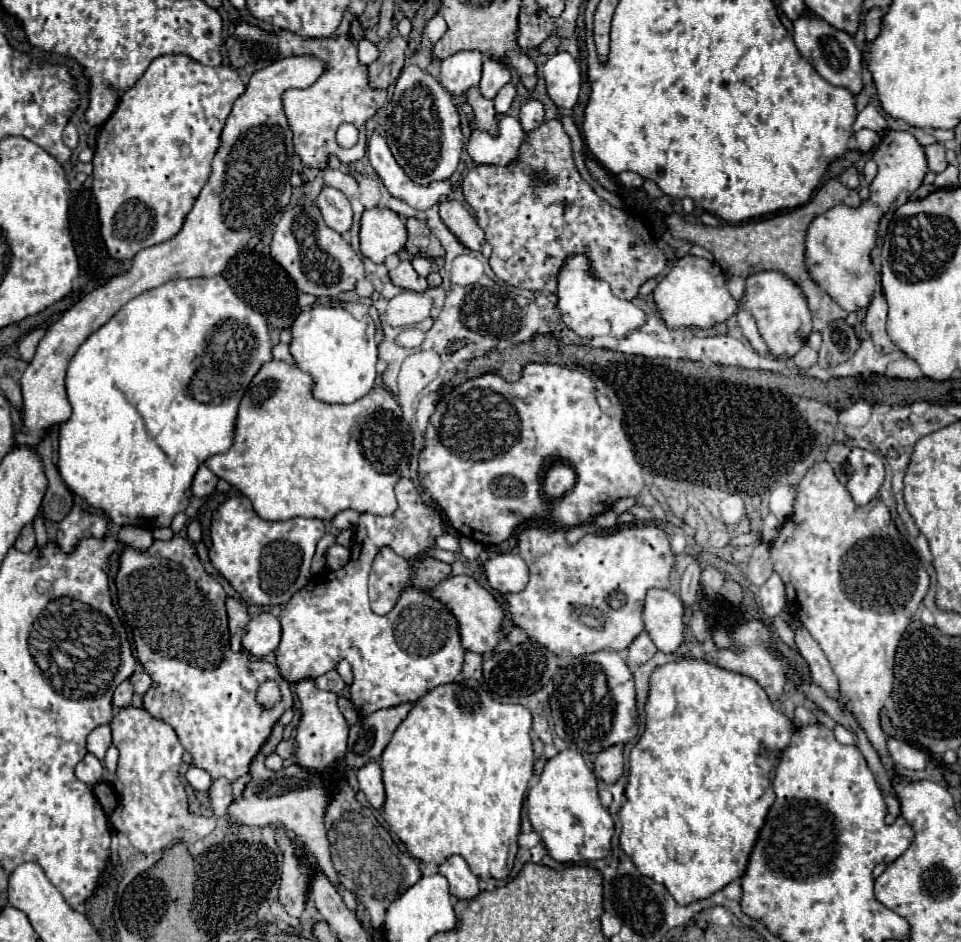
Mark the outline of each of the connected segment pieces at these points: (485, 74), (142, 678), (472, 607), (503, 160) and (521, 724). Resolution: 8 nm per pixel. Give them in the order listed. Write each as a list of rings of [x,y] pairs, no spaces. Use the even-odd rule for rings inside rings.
[[[490,56],[484,58],[482,64],[482,80],[480,80],[480,94],[484,98],[494,98],[498,90],[510,82],[510,68],[492,60]]]
[[[138,668],[138,670],[136,670],[128,680],[132,682],[132,688],[134,688],[136,694],[146,694],[146,690],[148,690],[150,684],[152,684],[150,676],[148,676],[144,670],[140,670],[140,668]]]
[[[448,576],[446,580],[438,582],[434,588],[426,590],[432,598],[440,600],[456,618],[458,630],[460,630],[460,642],[466,650],[478,652],[478,654],[488,654],[496,648],[496,644],[504,638],[500,634],[500,624],[506,614],[504,606],[496,600],[494,594],[490,594],[484,586],[478,584],[472,576]]]
[[[510,114],[498,116],[498,132],[472,130],[466,142],[466,154],[476,164],[510,164],[518,156],[524,130]]]
[[[462,680],[462,682],[452,682],[452,684],[444,684],[438,688],[432,688],[430,692],[426,692],[416,704],[414,708],[408,712],[408,716],[402,720],[402,724],[396,728],[396,732],[392,734],[392,740],[388,742],[388,746],[384,748],[382,756],[380,756],[380,766],[382,766],[382,776],[384,776],[384,788],[386,788],[386,800],[384,800],[384,820],[390,826],[390,832],[394,832],[408,848],[408,852],[418,858],[420,862],[428,864],[442,864],[446,858],[460,854],[470,870],[482,878],[506,878],[514,866],[514,858],[516,858],[516,850],[518,850],[518,834],[520,834],[520,812],[522,812],[522,802],[526,796],[526,788],[528,788],[528,780],[532,778],[532,764],[534,764],[534,754],[532,754],[532,740],[530,740],[530,728],[532,728],[532,714],[520,706],[520,704],[502,704],[496,702],[490,692],[486,690],[484,684],[476,682],[476,680]]]

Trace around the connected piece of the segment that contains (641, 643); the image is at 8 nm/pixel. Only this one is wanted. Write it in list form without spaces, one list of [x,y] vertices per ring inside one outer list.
[[[642,632],[628,646],[628,650],[626,650],[626,662],[628,662],[628,666],[644,664],[644,662],[648,662],[654,656],[654,652],[656,652],[654,642],[650,640],[650,636],[646,636],[646,632]]]

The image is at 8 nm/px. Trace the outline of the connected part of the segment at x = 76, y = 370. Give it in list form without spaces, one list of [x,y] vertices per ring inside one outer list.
[[[224,276],[212,278],[188,278],[188,280],[170,280],[158,288],[146,290],[140,296],[132,298],[124,304],[102,328],[98,328],[90,338],[76,350],[74,358],[70,360],[70,380],[66,372],[66,390],[72,404],[72,416],[60,424],[58,428],[58,474],[62,482],[88,506],[104,510],[104,516],[118,524],[118,526],[138,526],[146,530],[154,530],[160,526],[170,526],[172,518],[178,512],[184,512],[188,506],[188,492],[198,466],[214,456],[222,454],[230,448],[234,438],[234,420],[238,414],[238,404],[264,362],[272,360],[272,344],[270,344],[270,330],[266,320],[254,312],[248,304],[244,304]]]

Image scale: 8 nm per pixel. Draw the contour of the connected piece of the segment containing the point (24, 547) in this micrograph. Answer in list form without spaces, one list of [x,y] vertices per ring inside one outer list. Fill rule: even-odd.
[[[28,524],[28,526],[20,532],[20,536],[18,536],[18,540],[16,540],[14,548],[16,548],[16,550],[20,550],[20,552],[30,552],[34,546],[36,546],[34,528],[32,528],[32,524]]]

